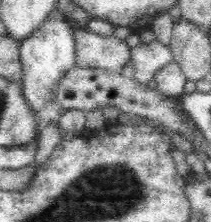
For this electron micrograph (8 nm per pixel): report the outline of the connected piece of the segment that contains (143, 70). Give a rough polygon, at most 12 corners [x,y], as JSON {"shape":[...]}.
{"shape":[[159,40],[130,50],[136,83],[173,62],[171,47]]}

